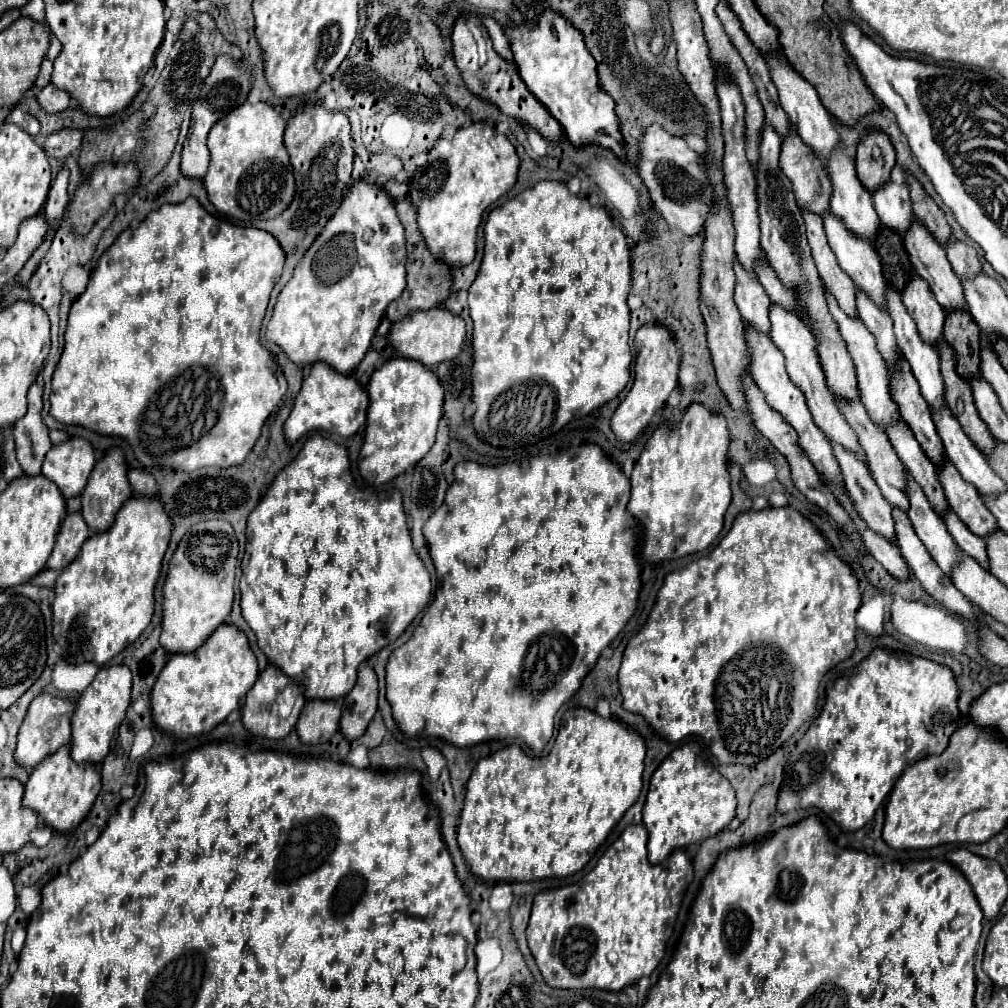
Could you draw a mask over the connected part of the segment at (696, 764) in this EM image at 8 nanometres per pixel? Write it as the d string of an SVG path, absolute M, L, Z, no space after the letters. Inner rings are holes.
M697 743L675 749L651 777L643 807L643 823L649 831L649 861L663 863L675 849L717 835L735 817L735 791L731 783L711 765Z

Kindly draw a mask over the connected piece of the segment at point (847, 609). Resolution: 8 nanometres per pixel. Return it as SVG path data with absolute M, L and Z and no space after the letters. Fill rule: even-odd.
M767 507L761 511L747 511L745 515L737 515L731 531L707 557L701 557L699 561L693 561L665 577L653 611L649 613L641 631L629 639L623 651L623 663L617 677L623 709L641 715L667 741L679 741L688 735L703 735L703 731L707 731L711 753L719 759L721 765L753 765L777 751L801 725L805 725L815 715L817 689L823 675L837 663L851 657L855 651L855 613L859 605L861 593L851 567L839 559L827 539L821 537L811 521L805 519L797 509Z

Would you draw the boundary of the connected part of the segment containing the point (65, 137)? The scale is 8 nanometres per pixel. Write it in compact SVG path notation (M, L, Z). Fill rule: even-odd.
M63 129L63 131L57 131L57 133L47 135L45 141L43 141L43 149L45 149L51 157L63 159L63 157L67 157L69 153L73 153L73 151L79 149L81 137L83 137L83 131Z

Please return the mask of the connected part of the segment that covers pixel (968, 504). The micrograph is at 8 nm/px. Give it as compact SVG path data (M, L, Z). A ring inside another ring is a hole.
M951 461L945 463L945 467L939 467L937 475L945 489L949 505L975 535L987 537L999 529L997 519L985 507L977 489L971 483L967 483L965 479L961 479L961 475L957 473L957 469L953 467Z

